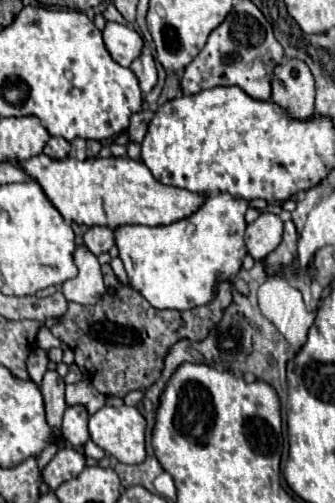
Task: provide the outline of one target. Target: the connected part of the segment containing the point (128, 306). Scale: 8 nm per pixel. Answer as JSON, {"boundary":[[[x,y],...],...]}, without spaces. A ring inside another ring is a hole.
{"boundary":[[[102,265],[102,273],[104,283],[118,289],[116,297],[106,293],[92,307],[68,303],[66,315],[52,327],[52,333],[54,337],[66,341],[78,359],[84,357],[84,367],[90,373],[92,385],[106,397],[126,397],[128,391],[146,391],[152,387],[160,379],[168,351],[182,339],[204,341],[220,323],[224,309],[232,303],[232,285],[228,281],[220,281],[212,303],[190,311],[160,311],[132,287],[122,287],[110,265]]]}

